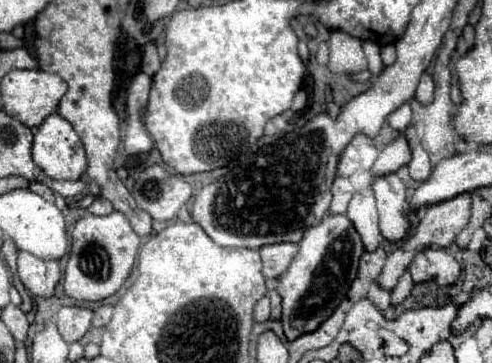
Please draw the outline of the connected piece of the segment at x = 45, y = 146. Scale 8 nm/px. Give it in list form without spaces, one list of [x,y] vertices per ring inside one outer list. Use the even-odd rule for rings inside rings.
[[[50,114],[44,120],[44,124],[38,128],[38,132],[34,136],[32,156],[34,156],[34,162],[50,178],[58,178],[58,180],[78,180],[86,172],[86,168],[88,168],[86,152],[84,152],[84,148],[80,144],[80,138],[76,136],[76,132],[70,126],[70,122],[64,120],[60,114]]]

